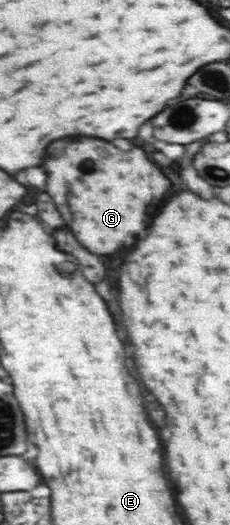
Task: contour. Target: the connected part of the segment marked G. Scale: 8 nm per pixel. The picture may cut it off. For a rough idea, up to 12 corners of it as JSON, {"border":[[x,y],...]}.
{"border":[[68,138],[48,192],[92,254],[124,250],[172,190],[140,148]]}

